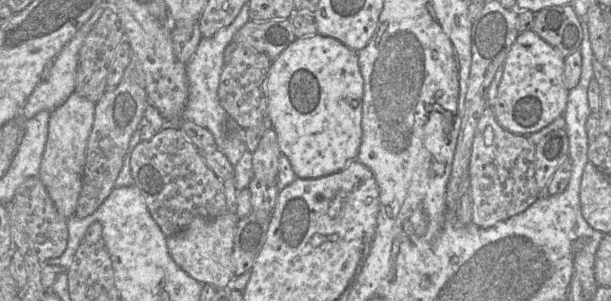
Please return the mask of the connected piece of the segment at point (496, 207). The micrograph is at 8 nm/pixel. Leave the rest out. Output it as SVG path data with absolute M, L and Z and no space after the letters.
M491 108L484 110L474 135L469 164L470 192L473 203L471 223L480 228L490 228L524 212L542 194L535 179L535 151L527 136L516 135L504 129L496 120Z

